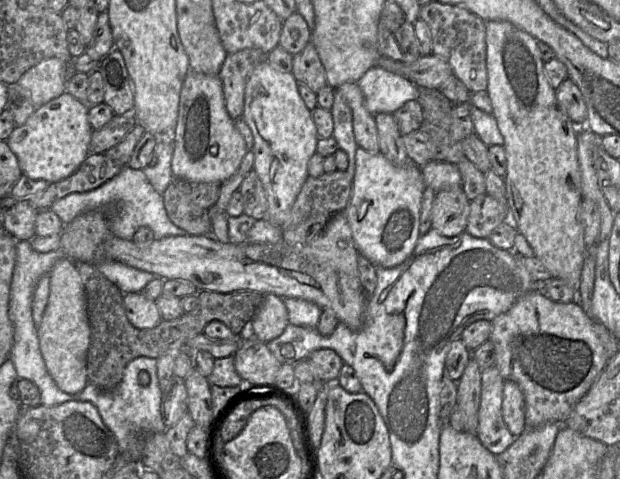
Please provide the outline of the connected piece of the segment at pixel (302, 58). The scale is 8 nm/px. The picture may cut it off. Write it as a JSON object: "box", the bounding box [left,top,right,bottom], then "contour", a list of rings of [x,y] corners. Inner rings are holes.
{"box":[292,41,327,93],"contour":[[[312,41],[293,56],[292,74],[299,84],[306,85],[314,93],[327,85],[325,68]]]}

